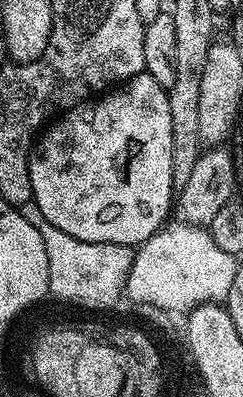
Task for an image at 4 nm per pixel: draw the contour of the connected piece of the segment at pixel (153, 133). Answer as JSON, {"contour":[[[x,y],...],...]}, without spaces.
{"contour":[[[136,73],[120,87],[65,110],[36,138],[29,154],[29,170],[32,204],[39,207],[48,223],[87,243],[143,244],[170,220],[169,208],[175,205],[169,90],[149,73]]]}

